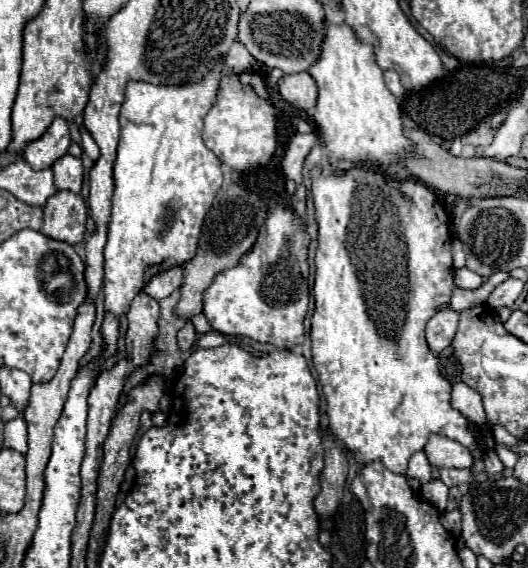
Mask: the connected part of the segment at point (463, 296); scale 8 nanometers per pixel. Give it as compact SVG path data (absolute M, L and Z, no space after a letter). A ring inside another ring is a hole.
M496 272L490 276L488 282L484 282L484 286L480 288L474 288L474 290L462 290L462 288L454 288L452 292L452 298L450 298L450 308L460 312L460 310L466 310L466 308L472 308L472 306L478 306L478 304L484 304L486 298L490 296L490 292L494 290L496 284L504 282L506 278L510 278L508 272Z

